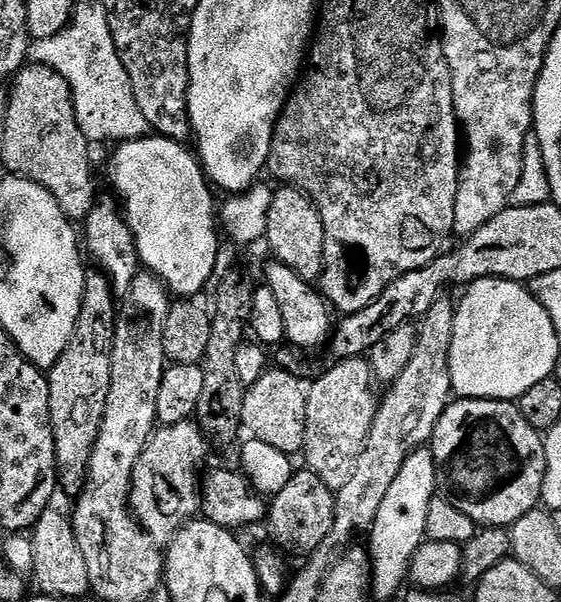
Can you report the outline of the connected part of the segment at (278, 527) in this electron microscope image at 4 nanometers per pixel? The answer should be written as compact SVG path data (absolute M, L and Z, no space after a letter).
M301 468L292 473L289 484L274 495L269 506L267 525L270 541L286 555L310 557L324 542L336 519L335 494L316 473Z

